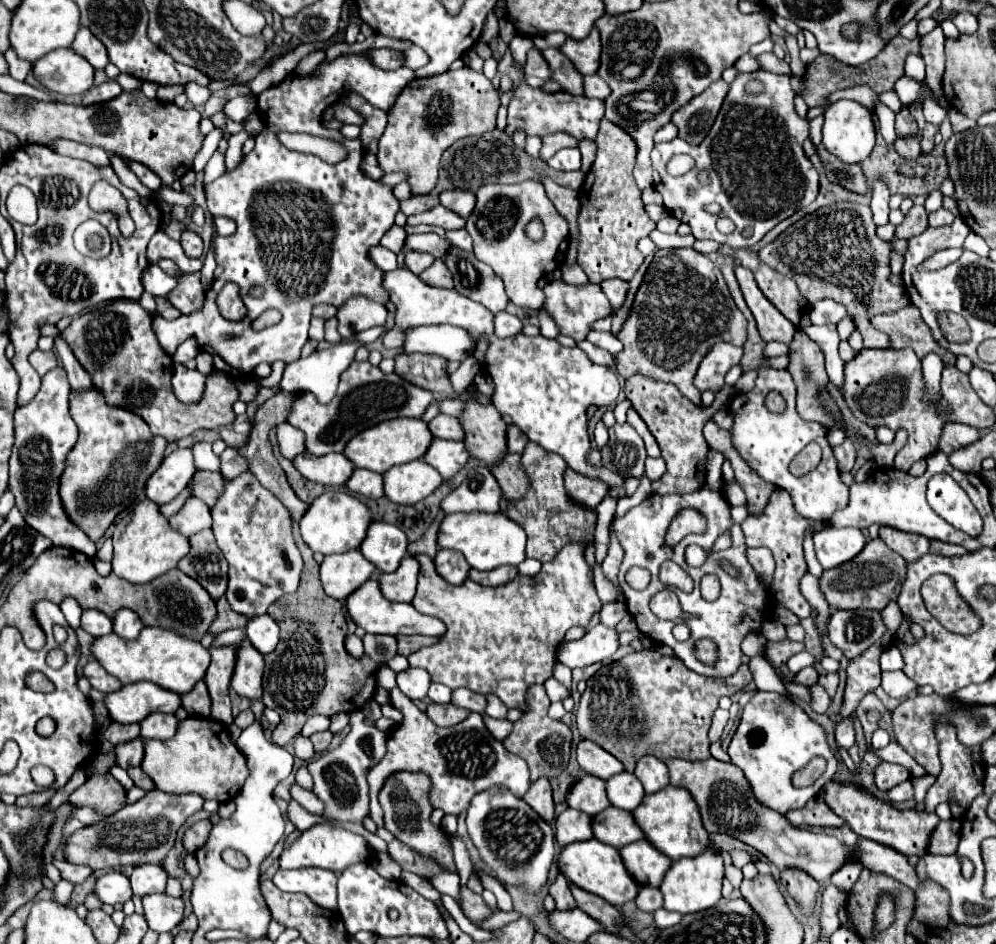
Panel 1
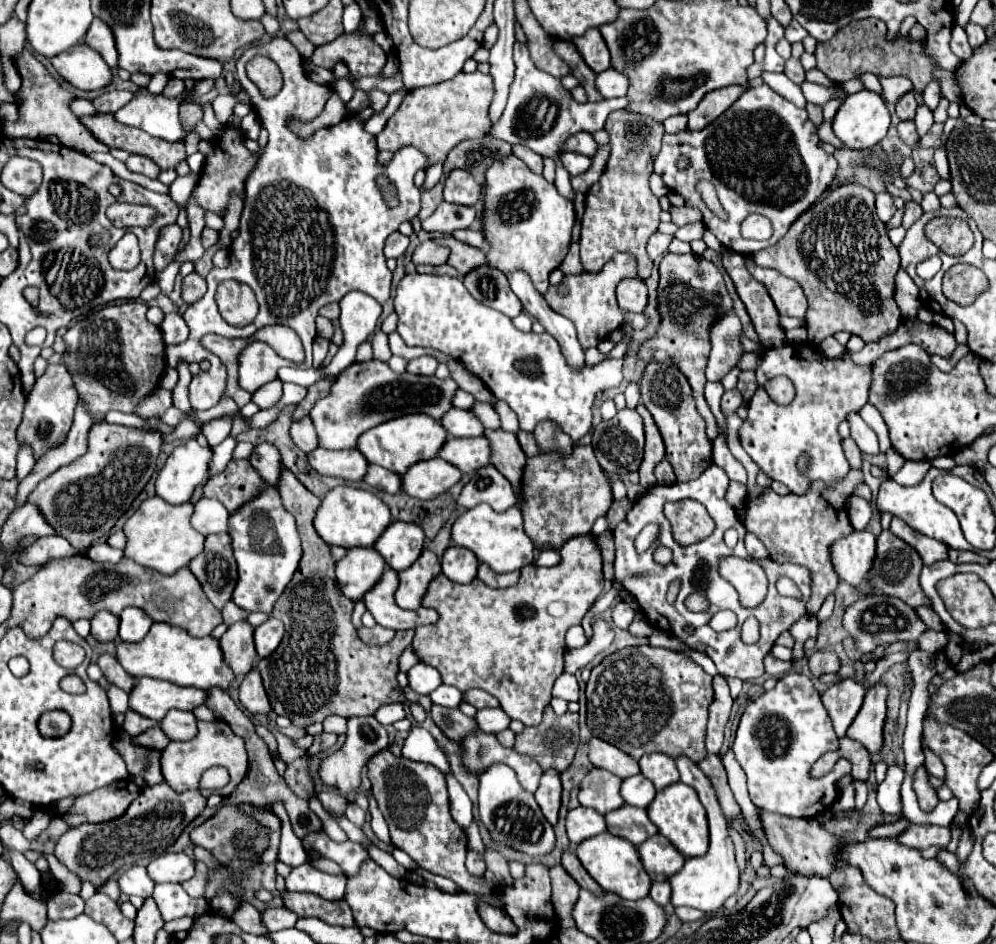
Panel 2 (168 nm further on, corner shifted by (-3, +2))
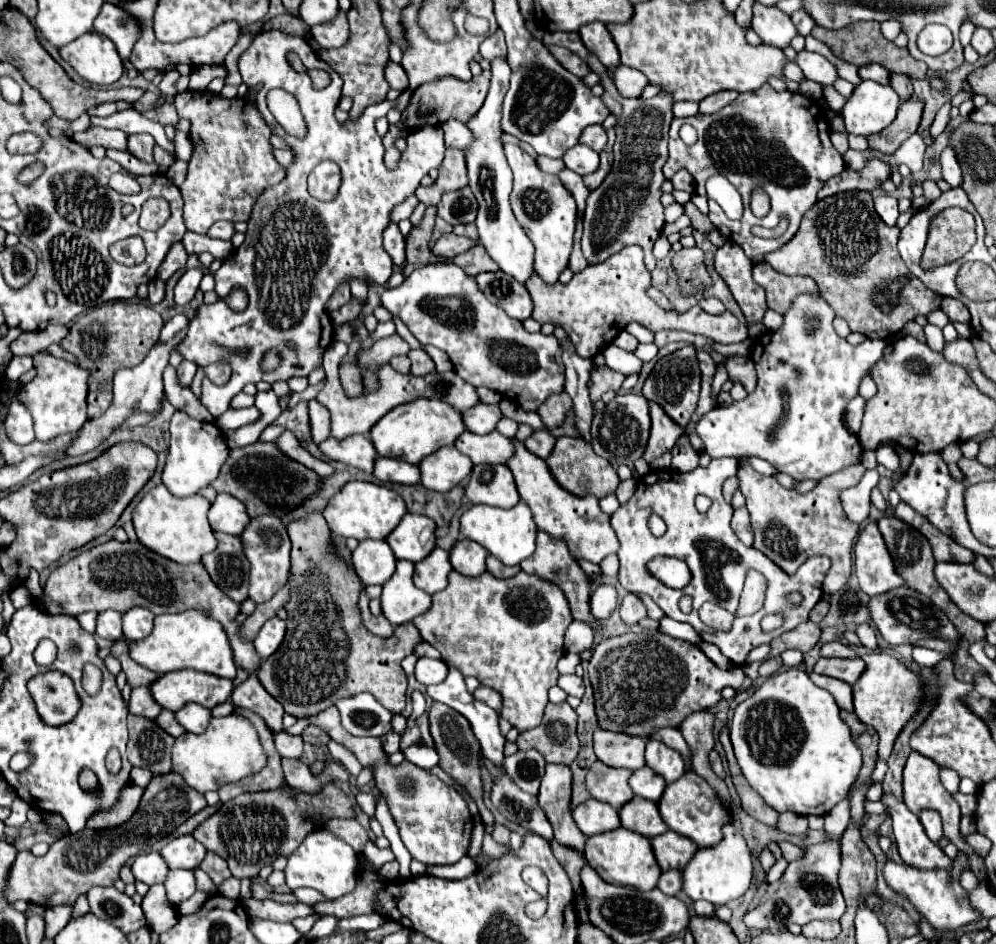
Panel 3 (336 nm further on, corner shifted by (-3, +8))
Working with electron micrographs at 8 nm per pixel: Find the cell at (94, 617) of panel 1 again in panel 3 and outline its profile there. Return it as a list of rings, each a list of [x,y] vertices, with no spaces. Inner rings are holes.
[[[114,610],[100,612],[98,618],[96,618],[96,634],[98,634],[100,638],[106,638],[106,640],[116,642],[116,640],[122,636],[120,618],[122,618],[122,614],[118,614],[118,612],[114,612]]]

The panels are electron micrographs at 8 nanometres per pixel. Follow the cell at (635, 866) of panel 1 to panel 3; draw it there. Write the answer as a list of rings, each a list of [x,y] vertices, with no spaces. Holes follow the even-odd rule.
[[[668,830],[660,836],[654,836],[650,840],[650,844],[652,844],[652,850],[654,850],[654,856],[658,860],[660,870],[684,868],[698,850],[698,846],[692,840],[680,836],[672,830]]]

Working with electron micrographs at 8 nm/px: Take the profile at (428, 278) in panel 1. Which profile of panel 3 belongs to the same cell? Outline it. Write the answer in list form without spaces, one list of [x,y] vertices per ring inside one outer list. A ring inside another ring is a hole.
[[[428,206],[420,228],[412,230],[406,236],[406,260],[408,262],[412,262],[412,264],[442,264],[442,262],[446,262],[446,260],[442,260],[442,256],[434,256],[428,246],[432,228],[434,228],[434,216],[436,216],[436,208]]]

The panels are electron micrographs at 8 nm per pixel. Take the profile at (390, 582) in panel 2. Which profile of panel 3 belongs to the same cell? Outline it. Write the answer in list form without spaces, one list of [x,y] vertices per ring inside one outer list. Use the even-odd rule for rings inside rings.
[[[398,560],[394,574],[382,586],[382,614],[394,626],[410,622],[414,616],[424,614],[430,608],[430,596],[412,584],[412,574],[414,564]]]

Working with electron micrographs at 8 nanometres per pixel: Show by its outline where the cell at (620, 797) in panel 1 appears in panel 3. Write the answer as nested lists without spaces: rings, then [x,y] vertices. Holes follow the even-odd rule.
[[[642,766],[640,770],[632,772],[632,776],[630,776],[630,788],[632,788],[632,792],[636,796],[656,802],[656,800],[660,800],[662,792],[666,788],[666,782],[652,768]]]

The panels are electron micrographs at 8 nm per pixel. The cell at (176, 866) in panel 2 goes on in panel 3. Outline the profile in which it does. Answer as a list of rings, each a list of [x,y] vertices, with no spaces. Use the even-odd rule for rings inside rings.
[[[188,834],[188,836],[180,836],[180,838],[174,838],[172,842],[168,842],[160,850],[160,854],[164,856],[170,870],[176,870],[176,868],[194,870],[204,860],[206,848]]]

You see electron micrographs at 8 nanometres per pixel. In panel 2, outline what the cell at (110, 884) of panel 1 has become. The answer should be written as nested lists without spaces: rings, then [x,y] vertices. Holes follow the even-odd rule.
[[[132,866],[130,870],[126,870],[120,878],[118,878],[118,884],[122,888],[122,892],[126,896],[142,896],[142,898],[148,898],[152,896],[154,892],[154,880],[148,876],[148,870],[146,866]]]

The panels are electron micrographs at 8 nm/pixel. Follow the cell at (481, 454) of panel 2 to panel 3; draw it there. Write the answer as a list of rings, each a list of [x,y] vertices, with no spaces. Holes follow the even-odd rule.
[[[462,432],[454,446],[470,456],[474,464],[504,464],[512,456],[512,444],[506,436],[500,432],[490,432],[484,436],[472,434],[472,432]]]

